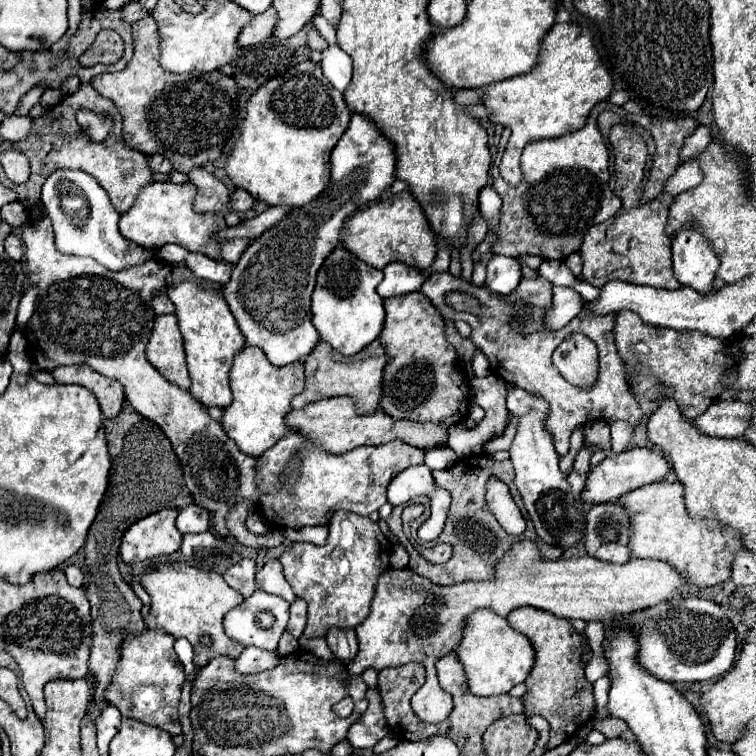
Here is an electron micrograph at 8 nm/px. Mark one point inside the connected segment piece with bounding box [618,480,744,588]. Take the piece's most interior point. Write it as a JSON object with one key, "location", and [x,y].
{"location":[703,550]}

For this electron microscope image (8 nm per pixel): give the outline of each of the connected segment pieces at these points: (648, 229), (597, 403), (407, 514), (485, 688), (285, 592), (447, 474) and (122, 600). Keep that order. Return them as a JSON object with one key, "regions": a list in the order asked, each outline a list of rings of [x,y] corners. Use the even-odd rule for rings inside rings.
{"regions":[[[[616,166],[616,190],[618,196],[622,198],[622,212],[618,212],[614,218],[592,226],[588,234],[584,236],[582,248],[578,250],[584,268],[582,268],[582,280],[594,284],[594,286],[604,286],[610,280],[622,280],[630,284],[646,284],[654,288],[668,288],[668,290],[678,290],[682,284],[676,280],[672,274],[672,264],[670,264],[670,236],[666,234],[666,224],[668,224],[668,210],[674,202],[674,196],[668,192],[662,192],[650,202],[642,202],[640,196],[644,192],[644,180],[648,180],[644,166],[644,176],[638,182],[634,178],[634,172],[628,174],[624,168],[618,170]]],[[[432,272],[426,282],[422,284],[420,292],[434,304],[434,308],[444,316],[444,320],[466,320],[472,326],[472,336],[470,340],[482,350],[490,362],[490,370],[506,380],[508,384],[516,384],[522,390],[540,396],[542,400],[548,402],[548,418],[546,418],[546,430],[552,434],[554,448],[560,456],[564,456],[570,450],[570,434],[576,426],[582,426],[592,420],[626,420],[630,424],[638,424],[642,418],[642,410],[638,402],[634,400],[628,380],[626,380],[626,366],[616,350],[614,344],[614,322],[616,322],[616,312],[598,316],[590,310],[582,310],[578,316],[572,318],[570,324],[566,324],[560,330],[550,330],[544,324],[546,312],[552,306],[552,284],[542,278],[522,278],[518,288],[508,296],[498,296],[494,292],[488,292],[486,286],[474,286],[472,282],[464,278],[454,278],[450,272]],[[450,290],[462,290],[472,296],[476,296],[486,312],[486,318],[496,318],[496,326],[482,326],[482,320],[476,318],[474,314],[468,312],[454,312],[448,310],[444,302],[444,294]],[[570,332],[582,332],[590,340],[596,342],[598,346],[598,380],[592,388],[578,388],[564,380],[564,376],[554,368],[552,364],[552,354],[558,348],[558,344],[570,334]]],[[[410,504],[410,506],[406,506],[406,508],[404,508],[402,512],[402,522],[404,525],[404,532],[406,532],[406,536],[408,536],[408,538],[410,538],[410,521],[421,516],[423,512],[424,506],[422,506],[422,504]]],[[[490,608],[474,612],[468,618],[468,628],[464,630],[464,640],[456,654],[466,670],[470,692],[476,696],[498,696],[510,692],[516,684],[522,684],[528,678],[536,660],[532,642]]],[[[268,560],[258,570],[258,574],[256,574],[256,588],[258,590],[264,590],[268,594],[278,594],[278,596],[286,598],[288,602],[294,602],[296,600],[296,594],[292,592],[292,586],[284,578],[278,560]]],[[[480,454],[480,456],[474,456],[474,458],[468,458],[468,460],[458,460],[456,466],[448,468],[448,470],[434,470],[432,472],[434,476],[434,482],[436,486],[444,488],[450,492],[452,496],[452,504],[450,504],[450,510],[448,510],[448,520],[446,520],[446,526],[444,526],[444,532],[438,536],[438,542],[448,542],[452,544],[454,548],[454,554],[452,558],[446,562],[446,564],[430,564],[428,560],[422,558],[422,554],[414,548],[414,544],[404,536],[402,532],[402,522],[400,522],[400,506],[396,506],[390,514],[390,518],[386,520],[390,530],[400,538],[402,546],[408,550],[410,554],[410,564],[408,568],[428,580],[432,580],[434,584],[460,584],[460,582],[468,582],[468,580],[492,580],[496,576],[496,566],[500,562],[500,558],[514,546],[518,544],[520,540],[536,540],[538,544],[538,550],[540,550],[540,556],[542,558],[548,558],[548,560],[558,560],[562,556],[562,550],[558,548],[552,548],[550,544],[544,544],[536,532],[534,532],[534,526],[528,518],[528,526],[526,526],[526,532],[520,534],[520,536],[512,536],[508,534],[500,522],[496,520],[496,516],[490,512],[490,508],[486,506],[486,484],[490,478],[498,478],[500,482],[504,482],[510,490],[512,490],[512,498],[514,502],[518,504],[518,508],[522,510],[522,500],[520,500],[520,494],[516,490],[516,484],[514,484],[514,468],[512,468],[512,462],[510,460],[504,460],[504,462],[498,462],[494,460],[492,456],[486,456],[486,454]]],[[[126,402],[116,418],[104,420],[104,426],[106,426],[106,440],[112,460],[110,486],[84,546],[86,564],[90,570],[90,584],[86,588],[86,594],[92,606],[92,636],[94,636],[88,670],[90,676],[94,678],[92,706],[98,710],[102,710],[108,704],[104,692],[116,674],[124,640],[130,634],[146,632],[146,624],[140,616],[142,602],[138,600],[134,590],[122,580],[116,566],[120,536],[132,522],[158,512],[160,506],[184,508],[192,504],[192,496],[182,478],[180,462],[170,446],[170,440],[164,436],[158,424],[136,414],[134,408]]]]}

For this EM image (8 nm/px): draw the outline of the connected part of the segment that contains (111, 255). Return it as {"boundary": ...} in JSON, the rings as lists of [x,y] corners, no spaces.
{"boundary":[[[62,168],[54,170],[44,186],[42,186],[42,206],[46,210],[46,216],[52,218],[54,234],[56,234],[56,246],[64,254],[74,256],[92,256],[96,262],[104,264],[108,270],[124,270],[136,264],[146,262],[148,258],[154,258],[154,250],[140,248],[138,244],[128,242],[120,230],[118,230],[118,212],[108,200],[108,194],[92,176],[80,170]]]}

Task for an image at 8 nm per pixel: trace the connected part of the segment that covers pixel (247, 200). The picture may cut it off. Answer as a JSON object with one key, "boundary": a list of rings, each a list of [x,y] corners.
{"boundary":[[[246,190],[232,194],[232,210],[234,210],[234,212],[246,212],[248,208],[252,208],[254,202],[256,202],[256,200],[254,200]]]}

